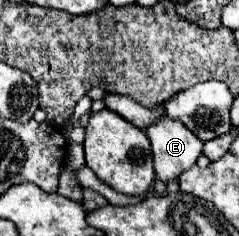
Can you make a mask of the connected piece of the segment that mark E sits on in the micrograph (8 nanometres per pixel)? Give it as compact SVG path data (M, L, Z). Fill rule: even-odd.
M166 114L144 132L152 144L156 176L164 182L176 180L184 170L192 168L202 154L204 144L184 124Z

